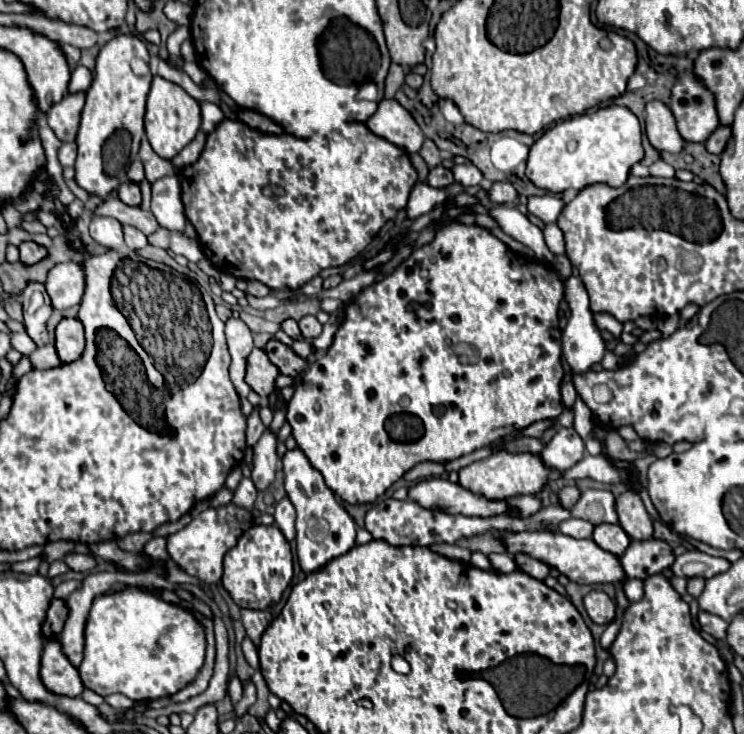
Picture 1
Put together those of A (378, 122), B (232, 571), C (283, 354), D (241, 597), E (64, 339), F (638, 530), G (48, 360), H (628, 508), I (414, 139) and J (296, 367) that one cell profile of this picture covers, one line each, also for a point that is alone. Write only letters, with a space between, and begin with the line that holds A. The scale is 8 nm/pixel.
A I
B D
C J
E
F H
G

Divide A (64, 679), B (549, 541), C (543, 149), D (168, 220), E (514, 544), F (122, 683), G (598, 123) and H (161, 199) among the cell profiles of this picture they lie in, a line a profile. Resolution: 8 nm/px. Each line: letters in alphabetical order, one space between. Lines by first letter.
A
B E
C G
D H
F

